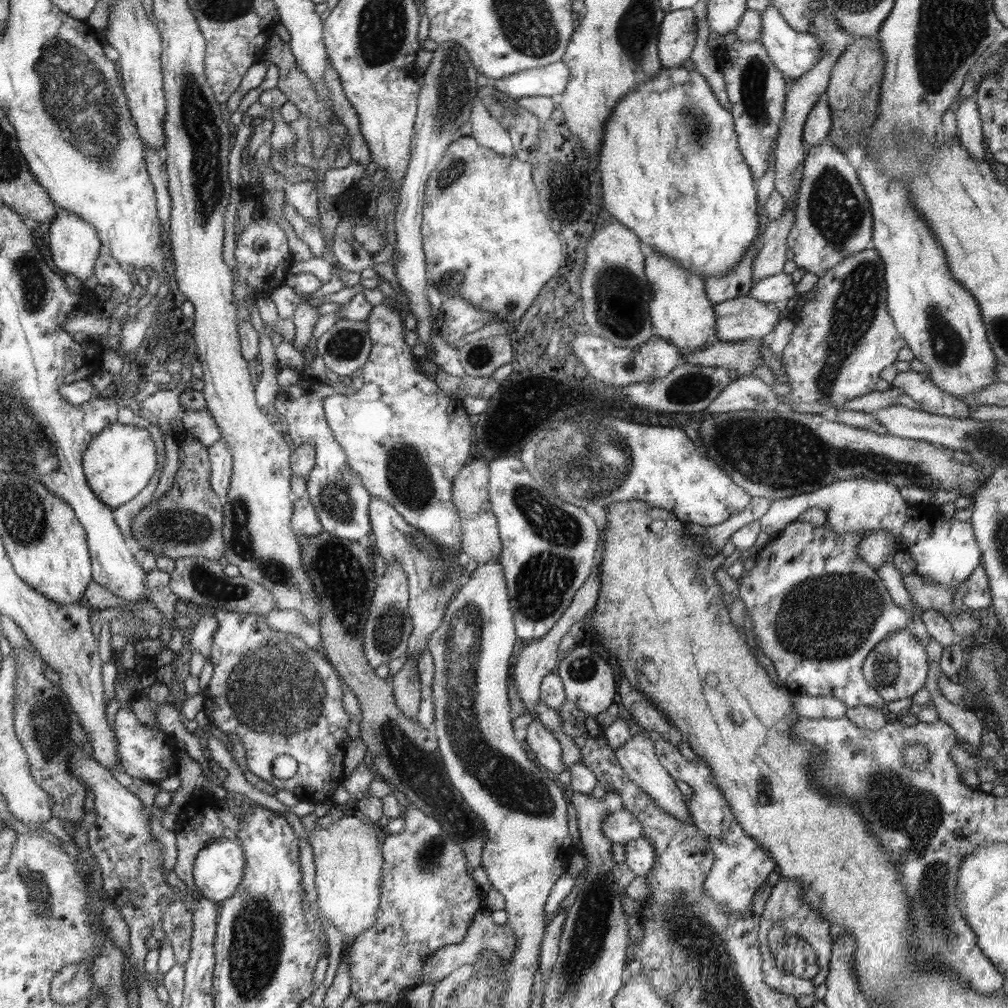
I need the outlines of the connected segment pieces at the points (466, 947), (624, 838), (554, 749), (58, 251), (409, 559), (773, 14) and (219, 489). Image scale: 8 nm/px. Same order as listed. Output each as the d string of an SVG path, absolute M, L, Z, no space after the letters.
M482 909L476 913L471 920L469 933L463 942L437 948L423 962L423 982L440 981L448 977L454 970L464 966L464 964L474 964L476 959L485 951L493 950L496 954L504 959L510 960L516 948L516 936L510 926L504 923L494 922L494 917L488 909Z
M619 807L604 818L602 827L604 827L602 828L604 837L612 844L624 844L634 842L638 838L644 838L644 829L642 829L640 821L634 818L630 812Z
M539 720L532 721L526 728L525 738L523 739L530 750L536 755L536 760L545 772L559 774L568 767L562 765L560 761L562 749L560 741L554 737L552 730L546 728Z
M59 209L55 219L50 222L47 230L47 253L50 255L54 266L61 270L63 274L73 274L85 284L85 288L90 291L90 287L95 284L93 278L93 268L95 260L98 258L102 240L96 228L80 215Z
M371 495L370 502L370 517L372 523L372 532L374 534L375 543L374 555L380 555L386 559L386 565L394 561L400 561L403 564L403 569L409 578L410 584L410 607L409 612L412 616L413 631L409 639L409 648L405 656L407 658L418 659L422 651L427 648L427 642L430 635L442 624L443 616L451 597L456 590L459 590L462 585L459 584L462 580L466 580L467 575L465 569L459 564L458 556L453 552L441 548L435 540L431 540L425 532L419 528L412 526L388 501L382 497Z
M772 2L761 12L761 15L762 32L759 41L767 50L772 64L775 64L785 77L788 76L788 78L795 80L818 64L823 53L823 42L816 35L810 32L796 32L793 28L790 28L790 25Z
M219 439L207 450L210 454L211 462L211 488L215 489L215 493L224 502L229 491L229 484L232 474L232 455L228 445Z

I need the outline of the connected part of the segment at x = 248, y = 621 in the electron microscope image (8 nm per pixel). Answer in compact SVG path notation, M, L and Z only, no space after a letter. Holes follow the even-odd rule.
M191 607L195 619L210 614L218 621L209 658L213 664L213 675L208 687L202 691L202 718L225 734L238 734L245 748L248 770L272 784L278 792L288 791L297 801L332 805L326 816L322 816L317 824L317 831L328 829L342 819L351 806L334 802L334 790L342 784L342 742L346 742L346 726L350 724L350 717L343 703L341 678L338 678L339 674L334 670L334 665L330 666L331 662L322 658L318 650L312 650L298 638L292 638L297 634L273 629L261 615L240 614L225 608ZM280 754L292 756L298 762L296 774L288 780L276 778L272 772L272 760Z

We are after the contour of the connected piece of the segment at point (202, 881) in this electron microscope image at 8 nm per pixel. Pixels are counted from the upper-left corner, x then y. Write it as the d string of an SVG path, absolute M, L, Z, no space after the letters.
M216 838L196 858L195 887L208 900L221 902L235 894L244 879L244 849L228 838Z

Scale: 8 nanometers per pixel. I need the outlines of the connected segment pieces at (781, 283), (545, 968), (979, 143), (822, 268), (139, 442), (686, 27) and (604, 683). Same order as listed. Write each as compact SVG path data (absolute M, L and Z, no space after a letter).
M782 271L774 276L756 281L750 287L748 295L760 302L777 303L784 306L798 296L794 285L791 275Z
M568 908L557 911L548 920L542 944L539 947L539 969L541 970L545 982L548 980L551 968L557 957L559 942L562 935L562 928L567 917Z
M972 96L960 103L955 118L957 120L957 138L959 138L962 148L965 148L975 160L986 158L986 145L980 112L977 102Z
M829 138L805 150L803 171L795 221L787 238L787 246L794 252L794 262L798 267L813 272L819 278L824 276L828 269L834 268L844 257L852 256L864 249L874 249L872 244L873 220L869 211L868 197L857 177L857 171L850 165L846 152L837 146L835 138Z
M111 424L92 439L91 443L87 454L84 455L83 471L87 475L87 483L91 485L92 492L110 508L117 509L136 498L156 472L156 445L148 431L138 429L135 424Z
M692 9L667 12L660 23L657 51L664 67L684 66L690 60L697 36L697 20Z
M580 642L570 654L565 655L559 661L556 672L564 685L565 700L568 703L574 703L575 707L584 714L594 717L600 712L604 712L615 702L614 696L617 692L616 676L612 674L612 668L600 655L595 651L590 651L587 642Z

